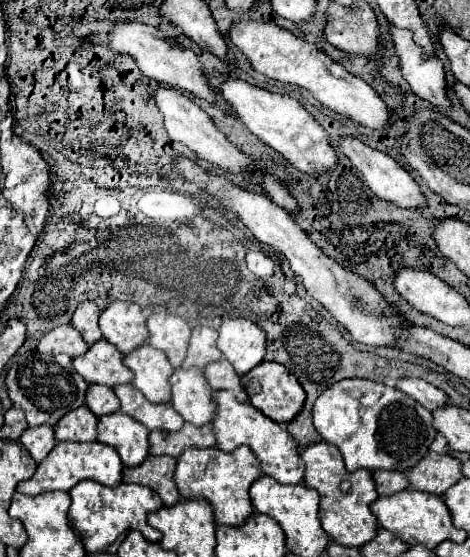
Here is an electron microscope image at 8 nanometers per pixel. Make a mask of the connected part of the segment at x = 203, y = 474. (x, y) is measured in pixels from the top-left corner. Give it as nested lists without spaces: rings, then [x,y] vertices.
[[[189,447],[177,459],[175,483],[185,499],[207,499],[215,509],[215,521],[219,525],[241,527],[253,513],[249,487],[263,475],[259,459],[249,447],[239,447],[235,453],[225,453],[221,449],[197,449]]]

